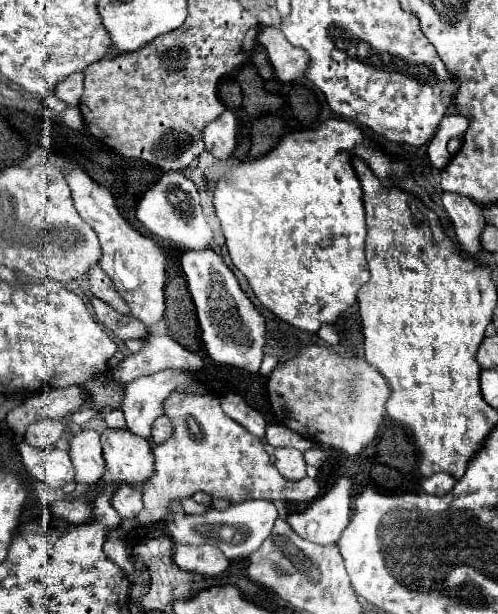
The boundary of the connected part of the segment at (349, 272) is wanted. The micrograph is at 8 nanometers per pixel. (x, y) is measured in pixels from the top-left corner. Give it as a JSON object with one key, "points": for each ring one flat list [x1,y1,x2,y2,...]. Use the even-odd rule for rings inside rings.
{"points":[[331,118,331,120,325,120,319,128,295,130,295,132,285,134,277,142,277,146,271,152,267,152,265,156,261,156,261,158,235,162,233,168,215,186,213,204,215,204,217,218,221,220,221,228,223,228,225,240,227,240,227,250,229,250,229,256,231,256,233,264,247,276,249,286,253,288,255,296,259,298,259,302,265,308,269,308,281,320,285,320,285,322,289,322,295,328,305,330,305,332,317,332,321,328,321,324,333,324,339,318,339,314,343,314,347,308,351,308,355,304,359,288,369,280,369,268,367,268,367,260,365,260,365,208,363,208,363,190,361,190,361,182,357,178,357,172,353,168,353,160,355,158,365,160,375,174,383,174,383,184,397,186,399,180,403,180,405,174,409,172,409,164,405,160,397,160,397,158,385,154,373,140,369,140,367,136,363,136,363,130,355,122]]}

